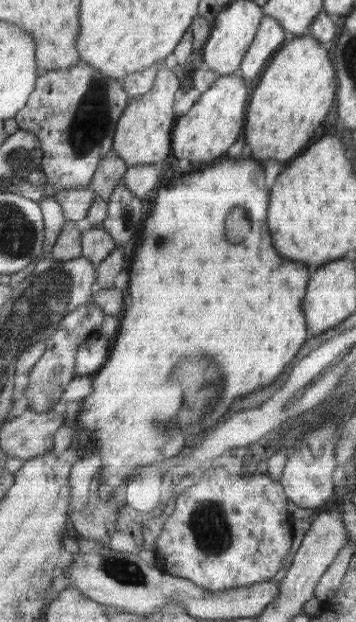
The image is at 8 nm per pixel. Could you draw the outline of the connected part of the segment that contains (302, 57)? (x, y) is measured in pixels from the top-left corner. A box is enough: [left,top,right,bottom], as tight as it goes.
[247,33,340,166]

